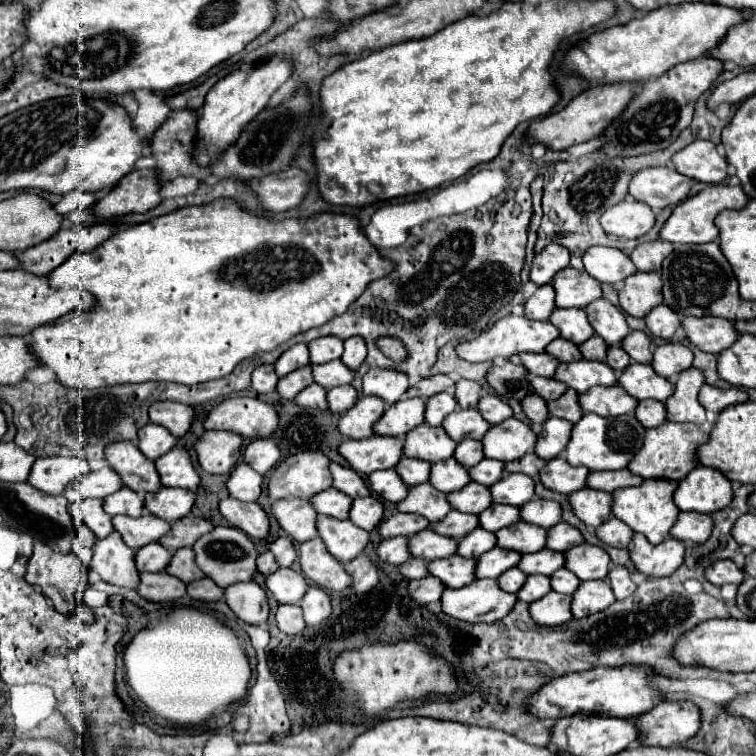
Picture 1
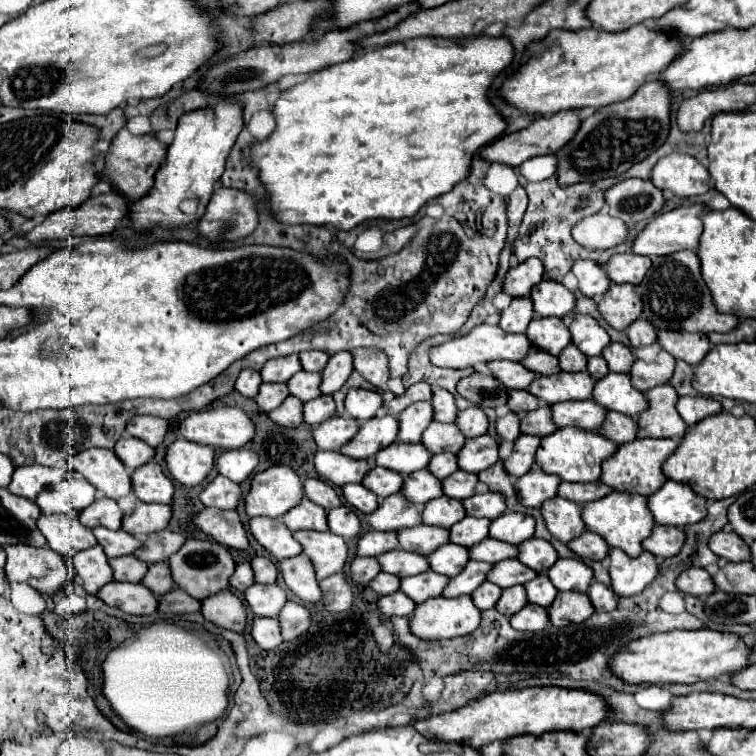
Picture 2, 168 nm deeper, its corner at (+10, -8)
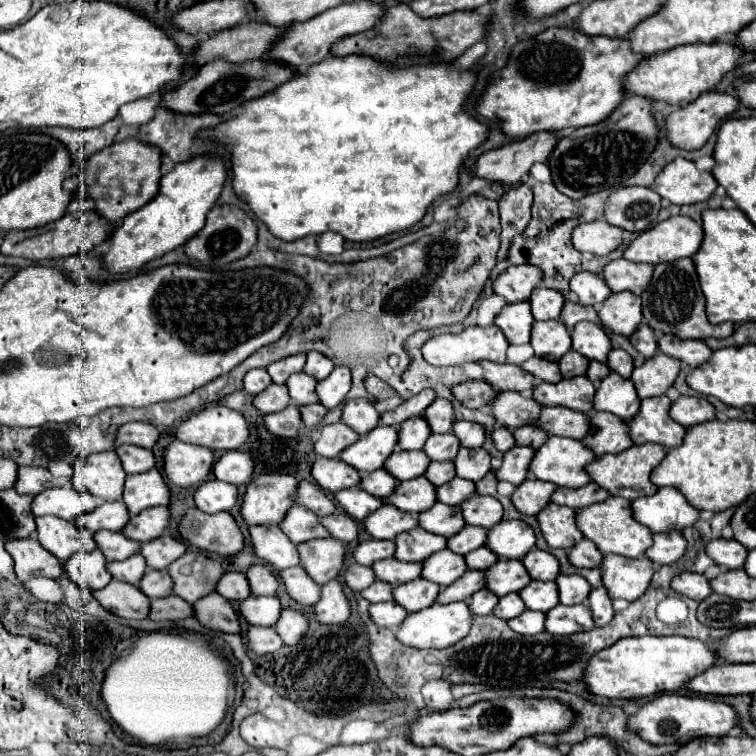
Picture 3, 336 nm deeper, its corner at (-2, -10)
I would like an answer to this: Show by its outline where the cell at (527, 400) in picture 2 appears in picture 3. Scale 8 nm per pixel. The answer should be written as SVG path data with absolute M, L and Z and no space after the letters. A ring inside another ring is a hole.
M500 392L492 402L492 416L506 428L516 430L524 424L534 424L536 416L540 414L540 404L532 398L524 398L518 392Z

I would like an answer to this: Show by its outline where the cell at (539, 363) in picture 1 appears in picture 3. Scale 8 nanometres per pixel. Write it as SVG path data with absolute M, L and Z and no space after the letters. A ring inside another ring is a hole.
M480 360L480 366L484 368L484 380L492 384L496 390L514 390L524 392L534 388L534 376L524 372L520 366L514 364L496 364L490 360Z

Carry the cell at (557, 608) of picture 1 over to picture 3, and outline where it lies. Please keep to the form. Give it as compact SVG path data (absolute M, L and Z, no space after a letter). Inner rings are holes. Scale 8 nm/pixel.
M522 612L520 616L508 620L508 626L522 636L534 636L534 634L544 632L544 614L542 612Z

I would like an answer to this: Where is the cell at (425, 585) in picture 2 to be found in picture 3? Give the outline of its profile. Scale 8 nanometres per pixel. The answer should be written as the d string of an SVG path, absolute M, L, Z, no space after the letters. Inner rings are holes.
M420 578L412 580L412 582L406 582L406 584L400 584L392 590L394 602L400 604L410 614L432 606L438 592L440 592L440 586L428 584L426 580L420 580Z

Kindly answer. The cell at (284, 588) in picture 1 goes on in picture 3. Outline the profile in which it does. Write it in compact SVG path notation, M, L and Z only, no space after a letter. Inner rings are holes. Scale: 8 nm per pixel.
M248 596L240 602L240 614L250 626L274 626L282 606L276 596Z

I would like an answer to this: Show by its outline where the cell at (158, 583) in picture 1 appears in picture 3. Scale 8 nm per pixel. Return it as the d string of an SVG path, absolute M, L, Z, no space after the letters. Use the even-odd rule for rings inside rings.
M110 580L110 584L102 590L94 590L92 596L100 602L102 608L120 616L142 620L148 618L148 596L144 596L136 586L120 580Z

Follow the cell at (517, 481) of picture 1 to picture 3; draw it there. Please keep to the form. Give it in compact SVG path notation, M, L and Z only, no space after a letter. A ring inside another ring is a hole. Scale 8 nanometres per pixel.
M472 496L460 504L460 510L466 524L486 530L502 520L502 504L492 496Z

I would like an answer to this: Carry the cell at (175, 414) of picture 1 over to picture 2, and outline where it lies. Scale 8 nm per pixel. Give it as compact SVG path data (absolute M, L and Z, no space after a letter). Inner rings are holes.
M134 416L128 422L126 432L130 436L136 436L136 438L148 442L152 448L156 448L164 442L164 436L168 432L168 420L158 418L158 416Z

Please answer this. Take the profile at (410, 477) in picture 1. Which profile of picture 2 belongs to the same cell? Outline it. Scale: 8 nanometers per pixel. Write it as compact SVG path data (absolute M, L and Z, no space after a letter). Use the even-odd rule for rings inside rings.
M376 466L376 468L372 468L372 470L366 474L366 478L364 478L362 484L364 484L366 488L370 488L376 496L386 498L386 496L396 494L396 492L402 490L402 486L404 486L404 476L402 476L402 474L396 474L394 470Z

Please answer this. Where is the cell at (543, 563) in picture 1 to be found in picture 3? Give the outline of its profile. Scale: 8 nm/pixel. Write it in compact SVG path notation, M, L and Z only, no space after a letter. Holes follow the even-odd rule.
M498 560L484 572L484 588L498 598L510 592L520 592L528 582L530 576L524 572L520 560Z

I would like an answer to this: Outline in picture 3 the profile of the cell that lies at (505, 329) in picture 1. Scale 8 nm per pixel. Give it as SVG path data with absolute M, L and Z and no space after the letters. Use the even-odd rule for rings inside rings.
M472 326L466 328L460 334L438 334L432 336L430 340L424 342L422 346L422 356L428 364L432 366L460 366L466 362L480 362L480 360L492 360L492 362L506 362L506 350L508 350L508 340L504 340L500 328L486 326Z

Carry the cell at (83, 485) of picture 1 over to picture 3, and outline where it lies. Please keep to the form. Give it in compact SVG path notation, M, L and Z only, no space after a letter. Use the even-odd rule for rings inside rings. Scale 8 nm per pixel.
M66 484L62 488L50 488L40 492L32 502L32 514L34 516L52 514L72 522L96 506L98 500L94 496L82 494L76 488L72 488L72 484Z

